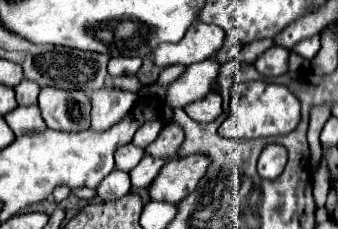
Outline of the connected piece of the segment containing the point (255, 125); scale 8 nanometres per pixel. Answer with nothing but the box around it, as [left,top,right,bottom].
[218,80,300,139]

